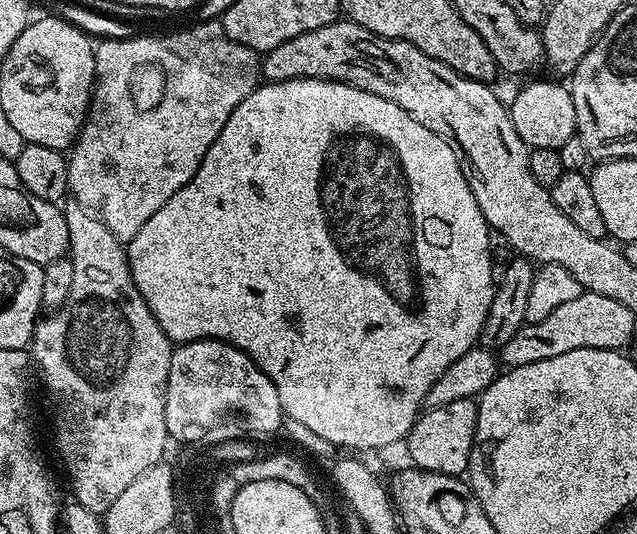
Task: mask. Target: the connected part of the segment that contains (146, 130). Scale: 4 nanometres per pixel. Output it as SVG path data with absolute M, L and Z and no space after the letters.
M197 22L194 28L185 28L182 32L173 32L170 36L129 36L126 40L105 40L98 43L95 48L95 66L97 67L97 79L93 85L93 98L89 101L89 111L85 118L85 124L81 127L76 142L67 156L69 166L69 192L72 199L82 208L96 214L110 230L117 235L122 242L132 241L139 230L143 230L143 222L159 210L199 170L207 150L211 150L211 142L219 138L219 130L227 126L227 118L235 114L235 106L247 98L253 89L259 84L259 56L247 46L235 42L225 33L225 29L217 22Z

